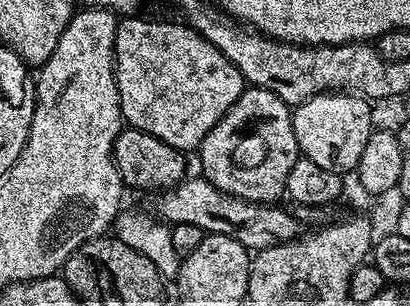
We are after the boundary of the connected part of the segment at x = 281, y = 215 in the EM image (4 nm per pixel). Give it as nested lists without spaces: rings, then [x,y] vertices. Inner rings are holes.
[[[201,175],[192,177],[183,179],[173,189],[157,194],[158,202],[155,203],[153,212],[163,222],[171,226],[192,223],[192,227],[200,227],[203,234],[228,235],[248,251],[276,247],[281,242],[297,241],[302,236],[304,226],[288,210],[277,209],[277,204],[245,201],[242,197],[233,197],[220,191]]]

